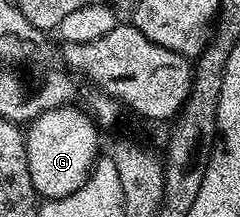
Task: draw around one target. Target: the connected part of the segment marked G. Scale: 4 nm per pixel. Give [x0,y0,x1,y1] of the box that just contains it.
[24,104,99,199]

